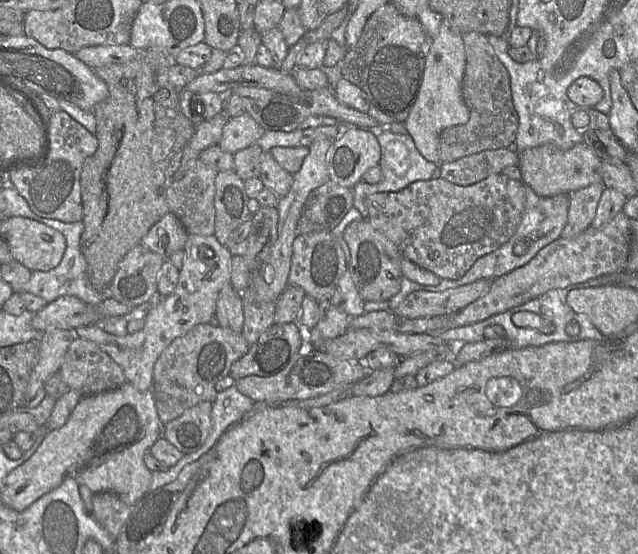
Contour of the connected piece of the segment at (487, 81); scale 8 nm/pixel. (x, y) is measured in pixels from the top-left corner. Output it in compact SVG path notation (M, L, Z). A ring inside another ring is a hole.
M478 32L462 34L466 66L462 96L469 108L469 121L444 129L439 139L439 164L452 162L485 150L510 148L515 143L519 126L514 108L509 73L496 56L487 36Z

